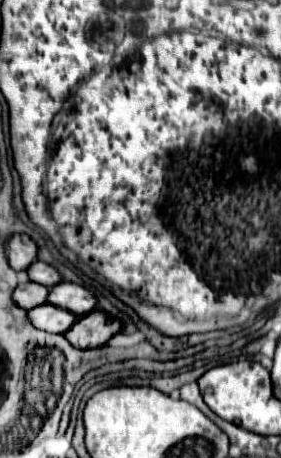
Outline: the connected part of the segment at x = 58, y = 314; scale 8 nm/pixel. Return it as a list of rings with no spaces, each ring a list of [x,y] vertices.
[[[44,303],[42,307],[34,307],[28,311],[30,315],[30,323],[34,323],[34,327],[48,331],[48,333],[64,333],[68,331],[74,323],[76,323],[76,315],[72,315],[66,309],[58,309],[52,307],[48,303]]]

